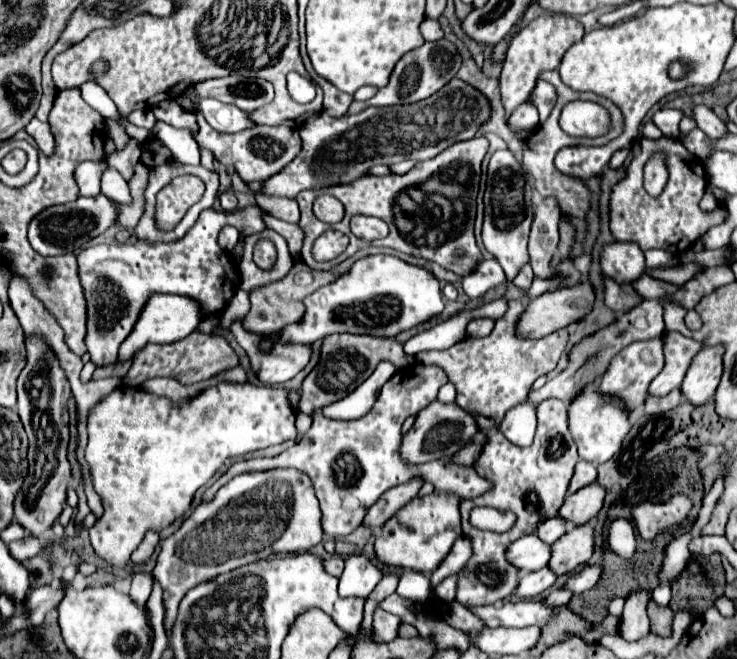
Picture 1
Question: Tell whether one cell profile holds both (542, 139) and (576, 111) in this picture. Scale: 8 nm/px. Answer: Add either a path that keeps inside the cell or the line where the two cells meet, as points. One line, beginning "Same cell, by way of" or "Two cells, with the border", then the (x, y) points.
Two cells, with the border (559, 120), (560, 129), (562, 129), (563, 132), (566, 132), (566, 135), (568, 135), (568, 137), (576, 137), (576, 139), (587, 139)

